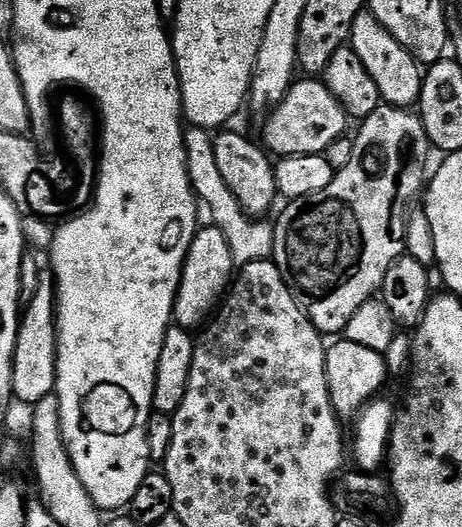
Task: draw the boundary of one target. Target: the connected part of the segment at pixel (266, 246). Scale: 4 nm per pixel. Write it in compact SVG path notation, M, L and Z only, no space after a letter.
M189 128L186 131L186 152L190 167L190 182L195 187L195 194L205 202L214 215L215 226L221 228L226 235L234 262L243 267L252 261L270 259L274 249L274 231L265 220L252 218L246 213L238 198L224 181L220 167L216 162L214 139L207 128Z

